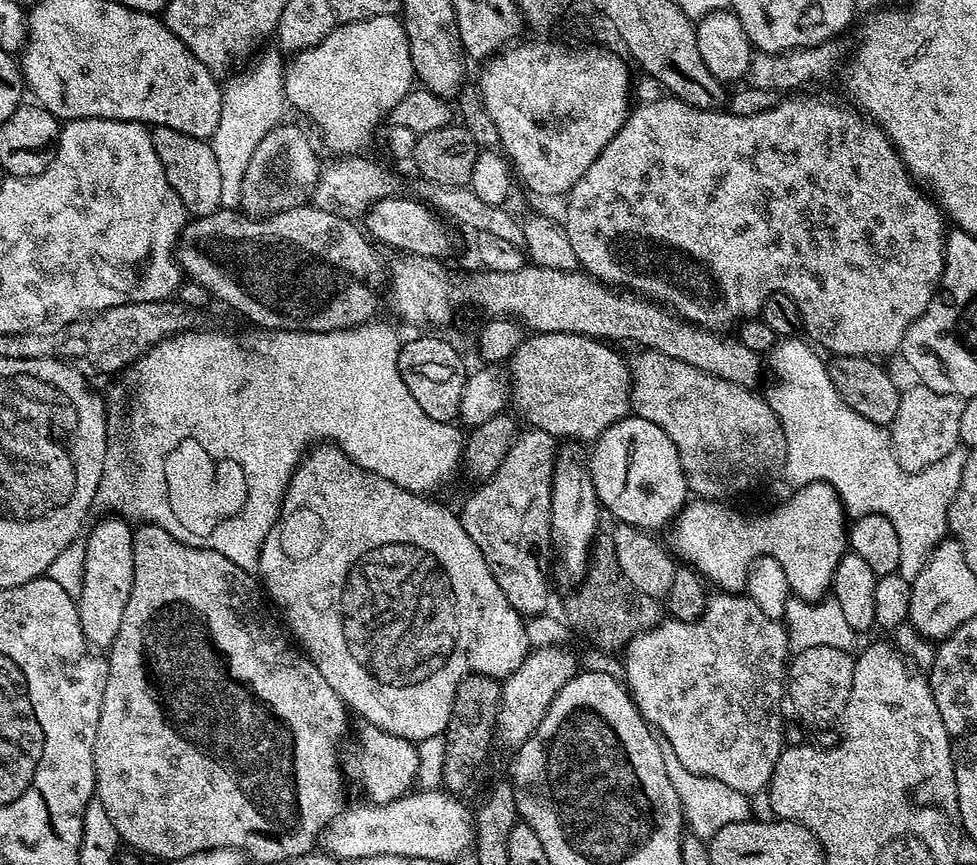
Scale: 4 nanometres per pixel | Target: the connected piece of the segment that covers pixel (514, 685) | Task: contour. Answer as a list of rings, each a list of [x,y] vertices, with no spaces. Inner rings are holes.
[[[564,646],[550,648],[532,648],[527,658],[514,670],[514,674],[504,677],[500,686],[500,709],[496,719],[495,739],[500,740],[509,750],[515,750],[538,730],[538,722],[546,718],[546,710],[550,710],[550,702],[570,682],[578,672],[578,656],[567,652]]]

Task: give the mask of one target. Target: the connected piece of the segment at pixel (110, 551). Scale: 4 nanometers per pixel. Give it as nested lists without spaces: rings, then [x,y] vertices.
[[[127,519],[124,520],[102,521],[92,533],[87,533],[88,545],[82,548],[84,577],[80,580],[78,607],[82,634],[96,650],[111,648],[114,638],[118,638],[118,630],[126,614],[126,602],[130,602],[130,590],[134,586],[134,528],[127,524]]]

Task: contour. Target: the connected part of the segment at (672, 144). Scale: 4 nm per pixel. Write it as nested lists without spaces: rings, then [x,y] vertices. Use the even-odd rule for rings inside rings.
[[[796,94],[791,98],[781,99],[770,110],[766,110],[762,114],[750,114],[749,116],[736,116],[733,112],[727,110],[707,112],[701,108],[690,106],[686,102],[677,100],[676,97],[669,95],[665,95],[659,100],[639,103],[638,108],[633,107],[629,111],[622,130],[618,130],[618,134],[614,134],[614,138],[610,138],[610,142],[604,147],[602,154],[598,154],[598,158],[594,158],[590,170],[586,170],[584,177],[573,186],[571,192],[567,193],[568,217],[563,217],[562,223],[564,229],[570,234],[570,246],[574,246],[577,265],[583,271],[587,272],[588,275],[596,277],[603,284],[610,284],[614,288],[635,292],[637,296],[645,296],[647,300],[652,300],[655,304],[664,305],[669,312],[673,312],[674,315],[680,317],[682,320],[687,320],[689,324],[696,324],[699,328],[708,328],[712,332],[723,333],[725,330],[728,330],[724,328],[730,327],[731,324],[736,326],[745,318],[759,317],[764,306],[764,298],[772,292],[781,292],[790,298],[794,298],[794,302],[802,314],[803,335],[813,345],[823,349],[825,353],[838,356],[867,356],[869,358],[884,358],[880,356],[888,356],[891,352],[895,353],[899,349],[908,327],[923,314],[926,306],[930,306],[930,302],[936,297],[938,285],[944,273],[945,213],[942,211],[941,205],[917,181],[912,179],[896,147],[892,145],[888,135],[876,125],[875,120],[869,120],[865,113],[857,110],[855,107],[849,106],[849,108],[843,108],[840,104],[827,104],[826,101],[819,100],[816,96],[804,95],[808,94]]]

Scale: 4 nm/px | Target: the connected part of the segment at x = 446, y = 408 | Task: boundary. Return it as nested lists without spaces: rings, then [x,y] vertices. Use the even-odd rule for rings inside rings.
[[[420,334],[417,340],[405,339],[400,345],[398,354],[398,370],[402,374],[402,382],[406,382],[406,390],[414,394],[414,402],[430,414],[438,422],[447,424],[455,421],[460,415],[462,390],[466,386],[470,372],[464,369],[464,360],[460,352],[440,334]]]

